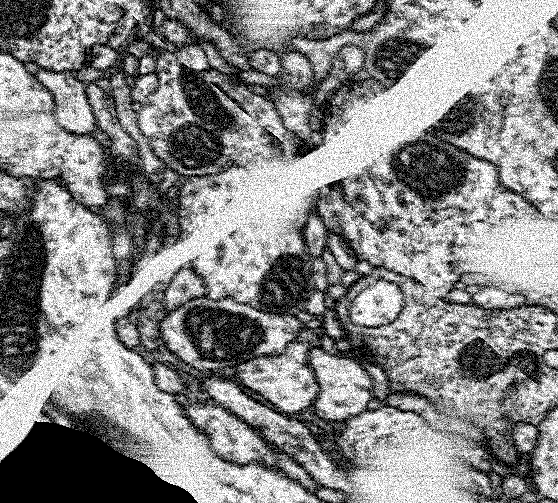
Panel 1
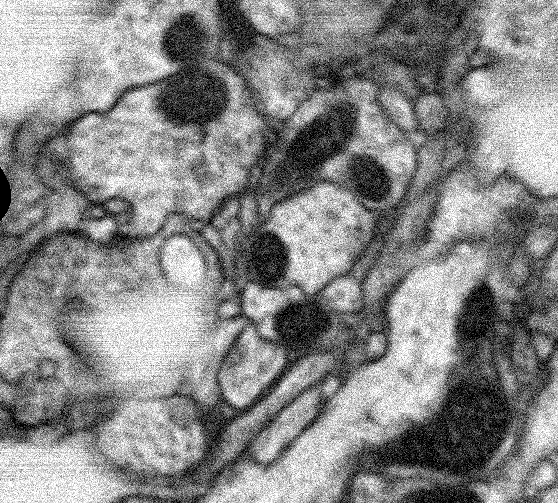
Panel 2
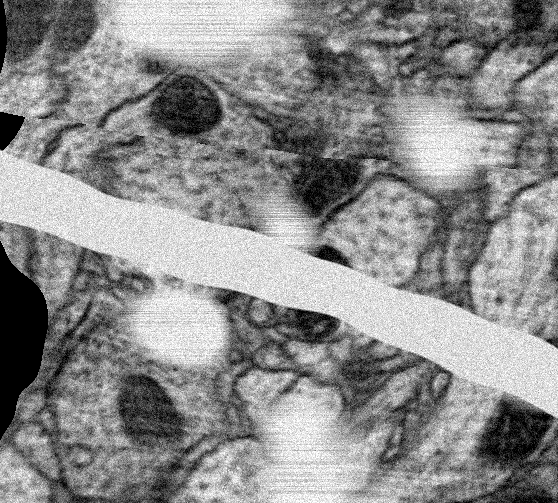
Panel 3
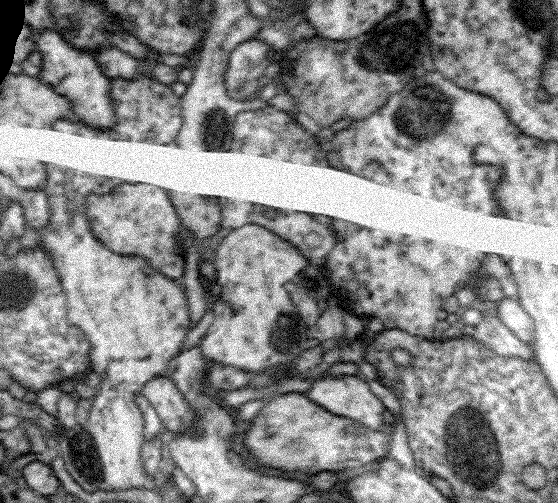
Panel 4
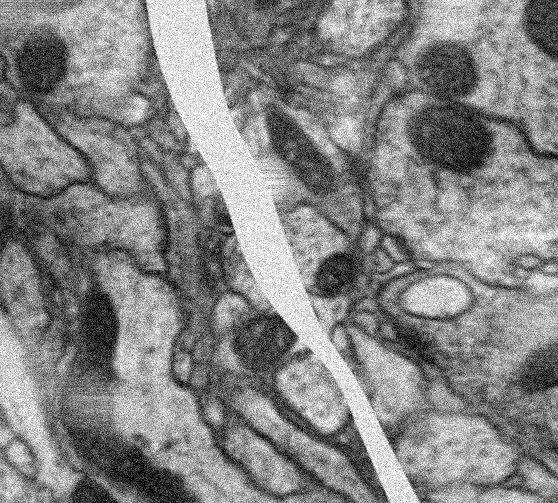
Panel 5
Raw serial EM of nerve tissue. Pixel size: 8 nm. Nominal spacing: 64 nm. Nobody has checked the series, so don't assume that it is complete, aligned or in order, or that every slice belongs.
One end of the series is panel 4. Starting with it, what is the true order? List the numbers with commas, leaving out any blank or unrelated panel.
4, 3, 2, 5, 1

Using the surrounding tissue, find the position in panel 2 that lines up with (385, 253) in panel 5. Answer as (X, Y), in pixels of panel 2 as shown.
(230, 220)

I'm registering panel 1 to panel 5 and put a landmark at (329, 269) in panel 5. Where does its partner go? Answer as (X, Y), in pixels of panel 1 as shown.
(276, 280)

